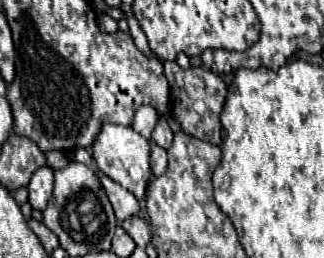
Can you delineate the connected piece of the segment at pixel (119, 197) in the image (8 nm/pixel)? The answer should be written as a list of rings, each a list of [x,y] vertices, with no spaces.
[[[100,170],[96,172],[96,178],[100,182],[100,186],[104,188],[114,212],[116,212],[116,218],[122,222],[126,218],[130,218],[132,214],[138,214],[138,200],[134,198],[132,192],[128,192],[126,188],[122,188],[120,184],[116,184],[114,180],[110,180],[106,174],[102,174]]]

